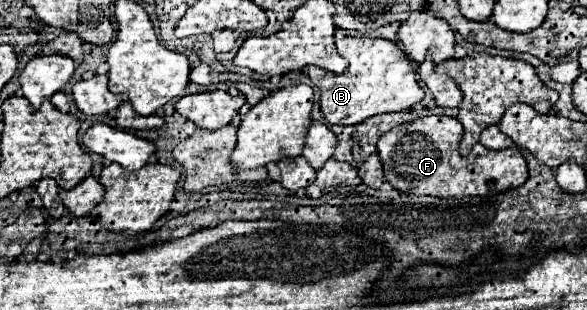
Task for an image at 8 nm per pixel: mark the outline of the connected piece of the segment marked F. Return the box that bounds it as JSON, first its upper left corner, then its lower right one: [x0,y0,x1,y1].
[378,115,528,197]

